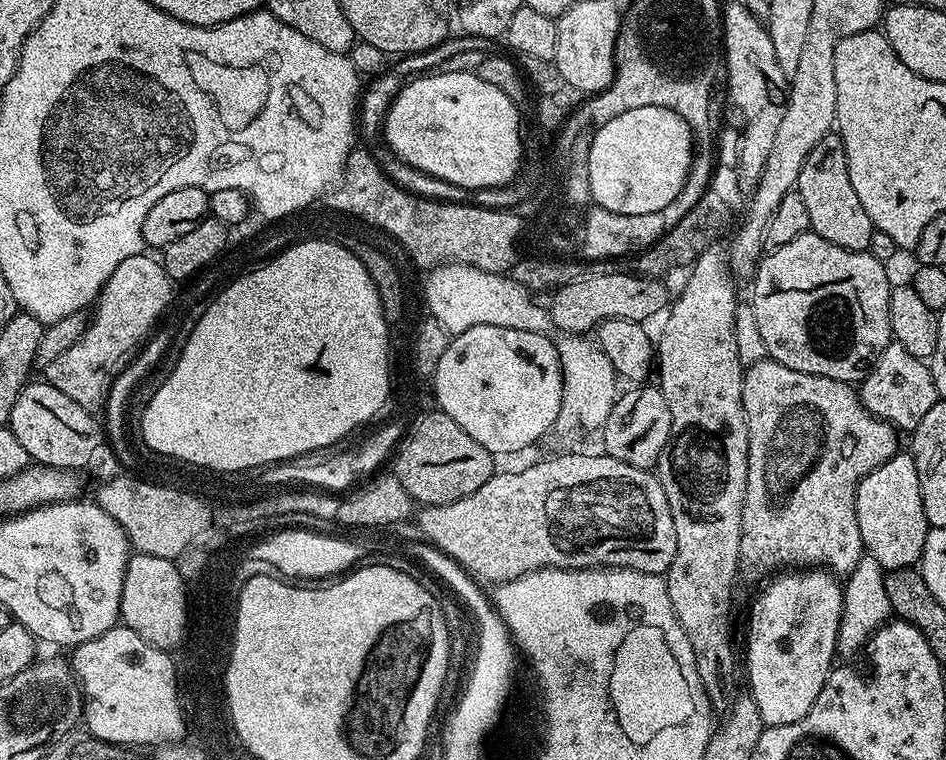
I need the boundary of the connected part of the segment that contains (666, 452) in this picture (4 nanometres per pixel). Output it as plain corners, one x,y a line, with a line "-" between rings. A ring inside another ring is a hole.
713,246
707,248
699,258
697,258
692,265
690,265
690,273
692,272
692,277
684,284
684,289
680,292
680,297
673,299
671,301
670,307
667,309
666,315
663,317
664,320
664,329
660,332
660,340
655,341
654,344
654,364
658,369
658,376
660,372
660,381
658,381
658,387
660,393
666,398
666,406
670,406
670,422
672,423
672,433
668,439
667,446
662,450
662,454
658,458
656,467
654,469
657,476
659,476
660,481
662,482
662,490
666,490
666,502
670,502
670,514
674,518
674,538
676,539
676,549
674,550
674,562
670,562
668,571
666,573
666,579
668,582
668,593
670,594
670,606
674,606
674,614
678,618
678,622
682,626
682,630
686,630
686,638
690,638
690,646
694,650
694,662
698,666
698,678
702,678
702,686
706,690
708,695
708,700
712,703
713,709
717,713
724,714
727,713
734,697
737,695
738,689
736,689
736,668
738,672
738,652
732,649
732,620
728,615
732,612
732,587
736,584
736,576
738,577
738,569
740,566
740,539
742,538
742,510
744,509
744,499
746,498
746,482
748,481
748,423
746,422
746,414
744,413
744,407
742,406
742,386
744,385
744,370
745,365
740,364
740,340
736,337
736,284
737,281
734,279
732,270
730,267
730,256
727,251
724,252
720,249
720,246

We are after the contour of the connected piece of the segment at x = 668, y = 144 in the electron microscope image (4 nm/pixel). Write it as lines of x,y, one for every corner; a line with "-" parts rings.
638,106
626,110
626,114
618,114
610,118
596,129
590,146
588,160
587,191
599,207
610,210
614,214
640,215
654,214
671,209
684,183
689,183
689,172
692,169
694,155
694,137
692,128
674,110
666,110
666,106

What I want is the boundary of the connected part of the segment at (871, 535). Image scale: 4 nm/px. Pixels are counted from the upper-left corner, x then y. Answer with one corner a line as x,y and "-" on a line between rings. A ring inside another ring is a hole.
900,450
878,470
870,470
856,488
858,530
867,555
873,556
888,572
919,565
930,527
918,482
918,466
911,451

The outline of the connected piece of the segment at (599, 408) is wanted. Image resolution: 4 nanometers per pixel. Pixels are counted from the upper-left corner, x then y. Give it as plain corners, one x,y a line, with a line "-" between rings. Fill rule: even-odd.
568,334
563,337
564,341
559,341
560,349
560,369
564,375
564,389
562,390
562,406
558,410
558,418
554,425
555,435
572,436
575,432
580,432
583,428
603,429
606,418
610,410
616,404
618,395
618,377
610,358
591,339
580,334

